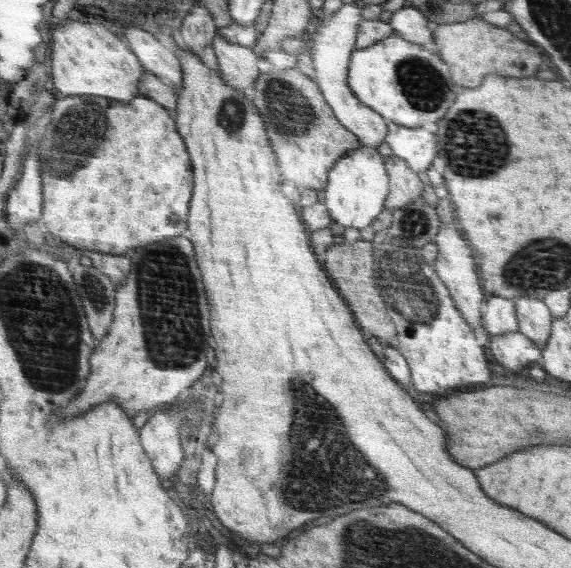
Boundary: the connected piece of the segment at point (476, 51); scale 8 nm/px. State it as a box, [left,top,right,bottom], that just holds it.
[430,20,543,88]

